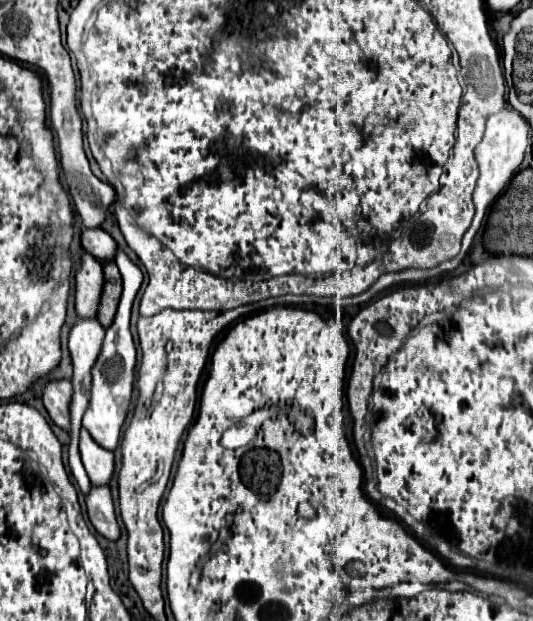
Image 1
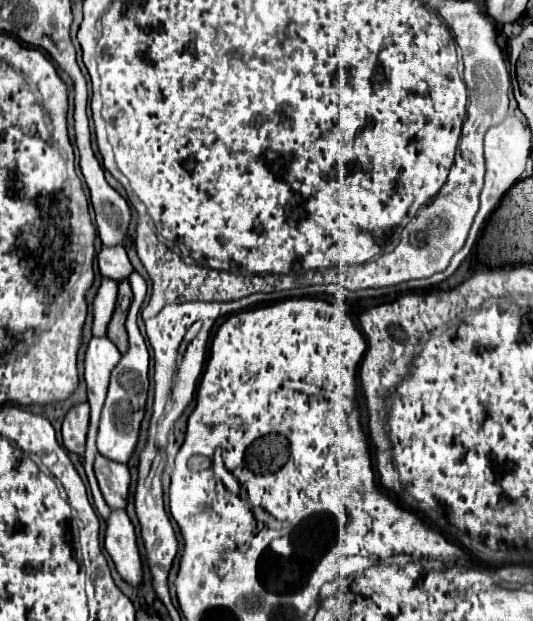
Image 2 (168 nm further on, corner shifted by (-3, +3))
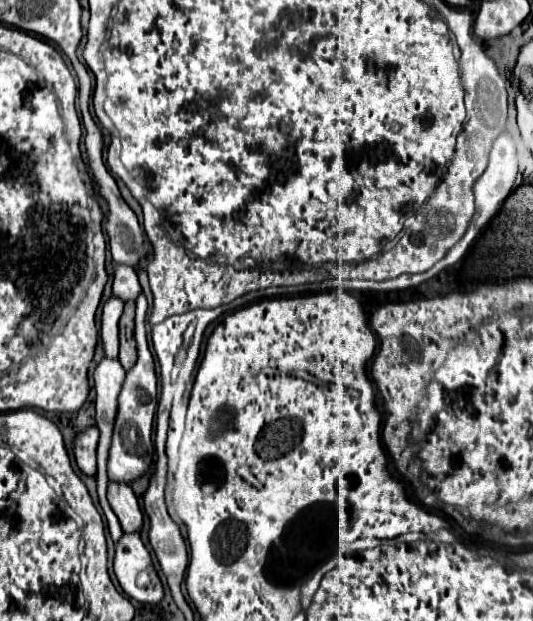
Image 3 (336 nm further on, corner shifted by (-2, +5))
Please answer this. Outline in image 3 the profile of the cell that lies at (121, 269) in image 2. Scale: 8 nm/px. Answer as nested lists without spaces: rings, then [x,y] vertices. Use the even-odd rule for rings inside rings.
[[[116,265],[114,269],[114,285],[112,285],[114,297],[126,301],[136,301],[136,297],[142,293],[142,287],[138,283],[136,271],[126,265]]]

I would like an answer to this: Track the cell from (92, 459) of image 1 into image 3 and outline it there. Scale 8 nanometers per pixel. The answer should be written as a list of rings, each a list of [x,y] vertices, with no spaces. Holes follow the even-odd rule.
[[[110,483],[108,487],[108,501],[114,509],[116,517],[120,519],[124,533],[140,533],[142,529],[142,511],[138,505],[136,495],[124,483]]]

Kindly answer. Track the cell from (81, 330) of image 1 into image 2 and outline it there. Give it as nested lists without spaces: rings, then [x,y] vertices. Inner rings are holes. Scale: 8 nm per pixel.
[[[91,337],[89,343],[87,343],[87,351],[85,351],[85,381],[87,381],[87,401],[91,405],[91,419],[89,419],[89,431],[87,431],[87,449],[85,449],[85,473],[87,473],[87,479],[89,479],[89,487],[91,487],[91,495],[93,495],[93,501],[95,501],[95,507],[97,507],[97,513],[107,519],[109,517],[109,505],[105,503],[101,491],[99,491],[99,485],[97,485],[97,479],[93,475],[93,459],[95,459],[95,453],[97,453],[97,447],[95,447],[95,437],[97,437],[97,425],[99,425],[99,413],[101,413],[101,407],[103,407],[103,401],[105,401],[105,393],[107,393],[107,383],[109,383],[109,373],[111,369],[117,365],[121,353],[119,349],[115,347],[115,343],[109,339],[109,337]]]

